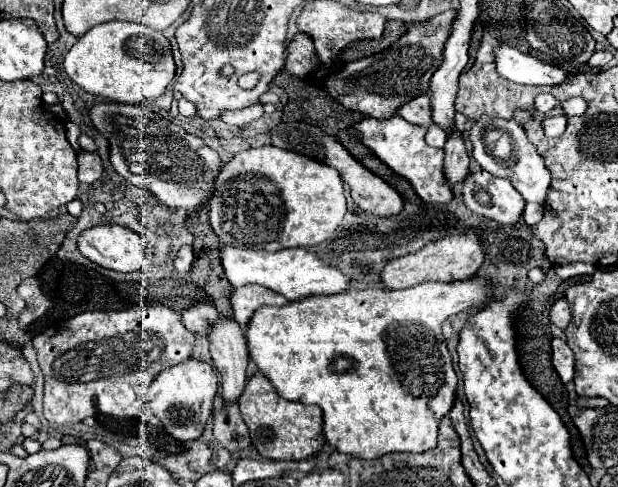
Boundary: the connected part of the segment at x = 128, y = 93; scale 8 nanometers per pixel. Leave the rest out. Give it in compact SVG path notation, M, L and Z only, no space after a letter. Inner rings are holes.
M105 22L83 34L65 56L65 72L85 92L113 102L139 104L165 92L175 76L175 62L169 40L151 28L135 22Z

